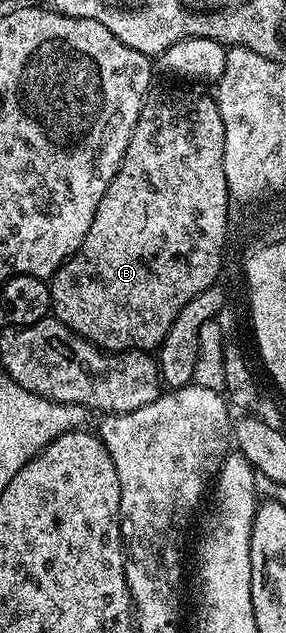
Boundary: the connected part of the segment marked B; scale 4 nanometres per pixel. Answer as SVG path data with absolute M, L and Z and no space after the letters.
M151 87L146 93L146 101L142 103L140 118L132 130L132 138L128 142L128 150L122 159L122 165L112 178L104 198L100 198L100 206L88 226L88 234L84 242L66 261L49 277L50 302L53 319L59 320L66 327L67 333L82 336L85 343L106 354L123 352L145 352L157 349L168 334L172 322L176 322L176 314L196 298L204 290L215 287L219 283L218 275L222 272L222 251L226 248L226 227L230 224L230 204L232 197L226 188L224 174L224 122L220 118L218 101L206 92L197 92L197 87L158 88Z

